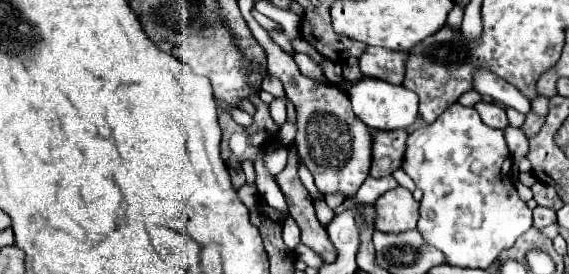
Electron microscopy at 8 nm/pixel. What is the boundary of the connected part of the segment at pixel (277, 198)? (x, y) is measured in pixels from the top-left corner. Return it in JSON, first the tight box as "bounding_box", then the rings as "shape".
{"bounding_box":[255,145,287,213],"shape":[[[263,145],[263,149],[259,149],[259,157],[255,159],[255,175],[257,175],[257,189],[259,193],[263,195],[263,199],[273,207],[273,209],[279,209],[283,213],[287,213],[287,203],[285,203],[285,197],[275,181],[275,177],[267,171],[265,167],[265,157],[267,153],[267,145]]]}

